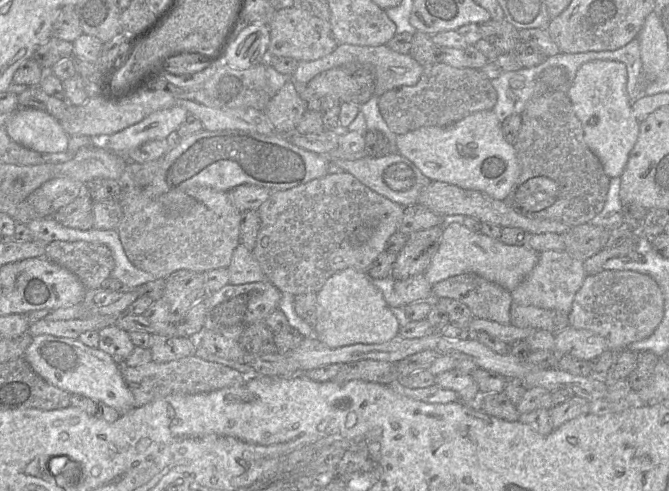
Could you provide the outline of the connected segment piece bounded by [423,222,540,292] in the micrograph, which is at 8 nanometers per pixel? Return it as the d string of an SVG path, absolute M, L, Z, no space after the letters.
M452 222L444 226L440 246L423 274L433 286L452 276L474 273L511 292L532 271L539 253L528 246L508 245L500 239L473 232L463 224Z

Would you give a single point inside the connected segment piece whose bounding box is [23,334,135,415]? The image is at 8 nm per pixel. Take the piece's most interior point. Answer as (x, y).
(66, 363)

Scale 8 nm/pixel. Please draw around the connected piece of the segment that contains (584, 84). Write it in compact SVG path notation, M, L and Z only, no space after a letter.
M593 60L580 66L566 93L582 124L586 144L598 157L610 178L621 176L639 135L640 122L633 114L626 83L627 68L624 63Z

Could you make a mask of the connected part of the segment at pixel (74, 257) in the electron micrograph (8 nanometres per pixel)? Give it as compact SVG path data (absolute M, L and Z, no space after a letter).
M86 241L50 242L44 257L76 275L86 290L101 288L115 267L106 245Z

